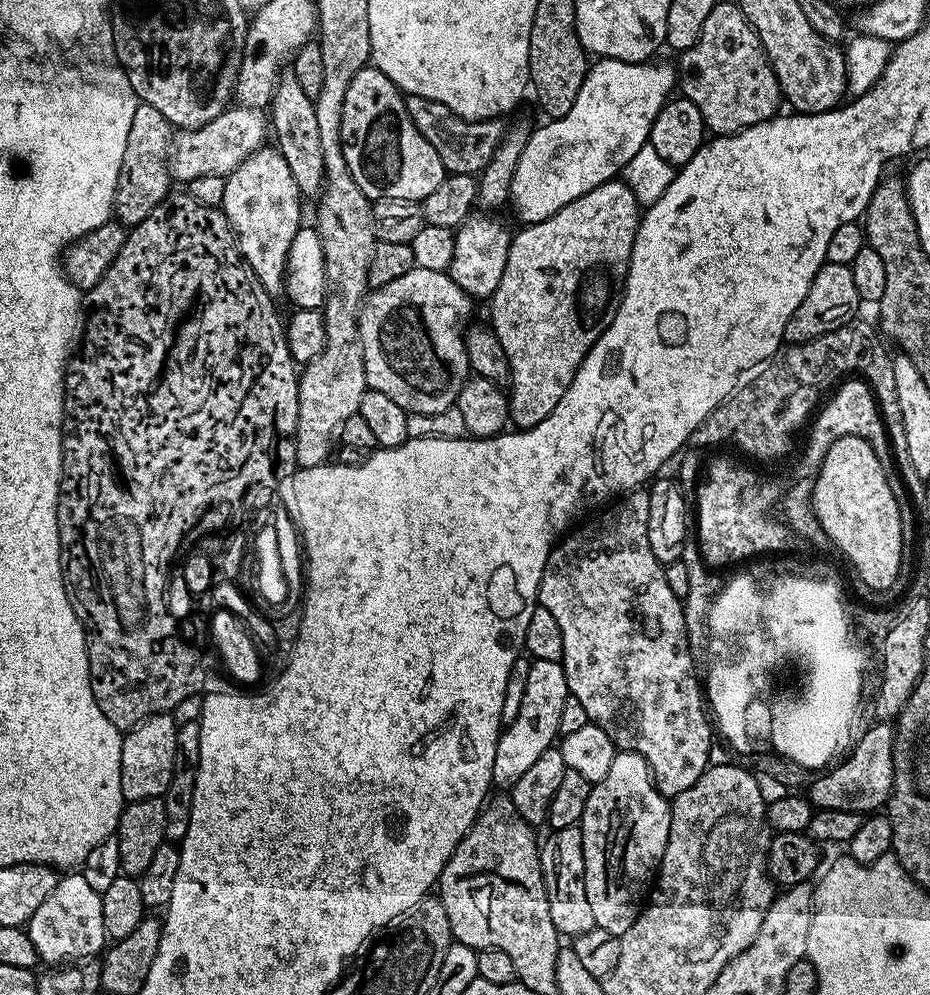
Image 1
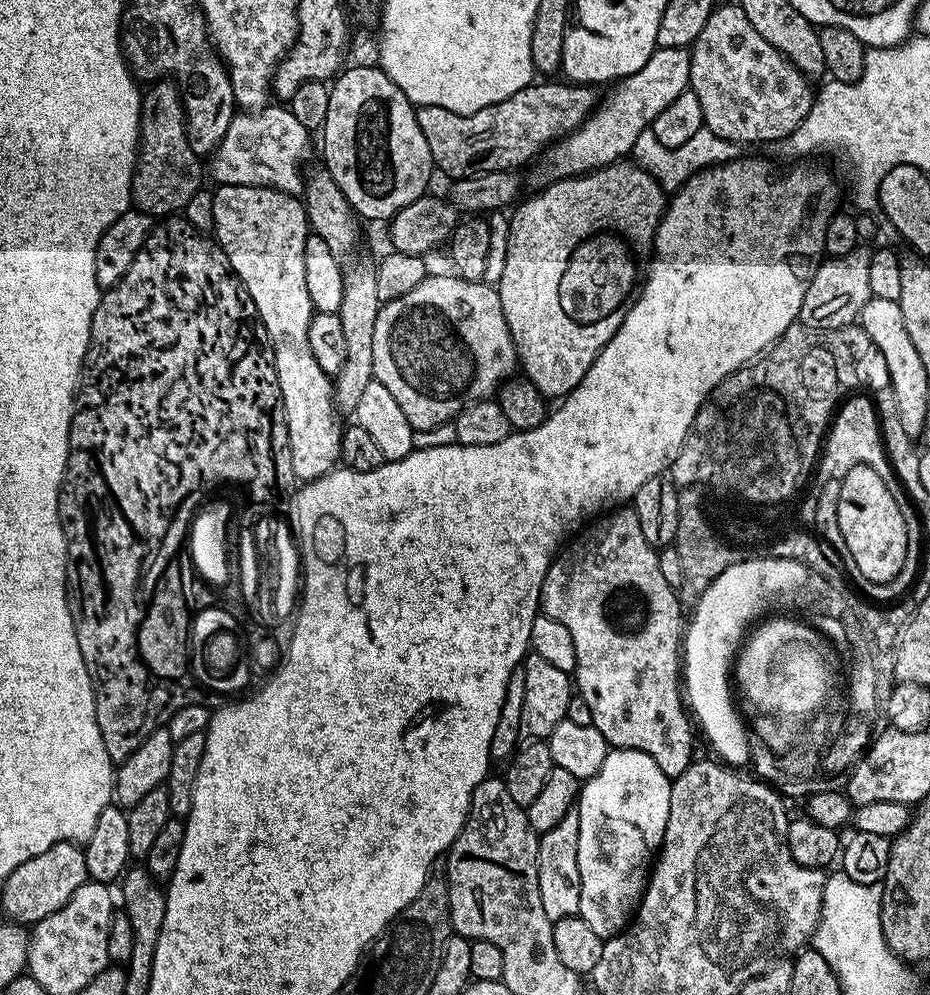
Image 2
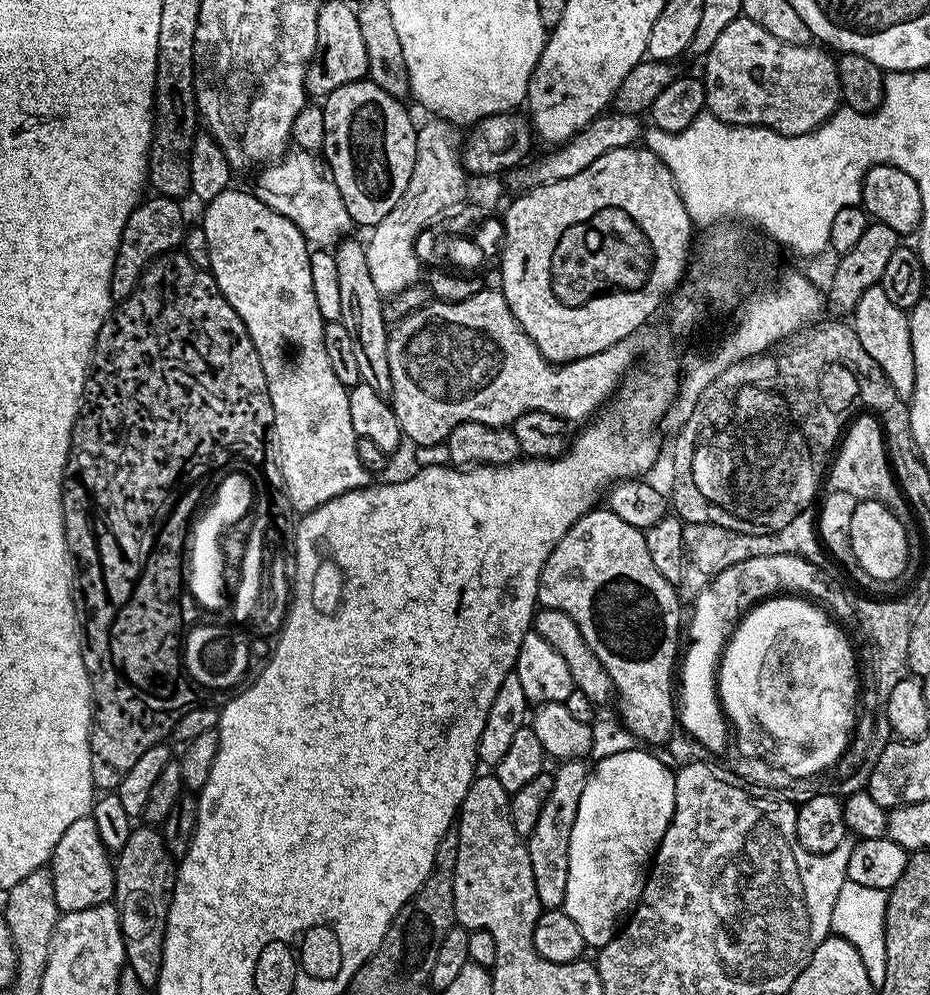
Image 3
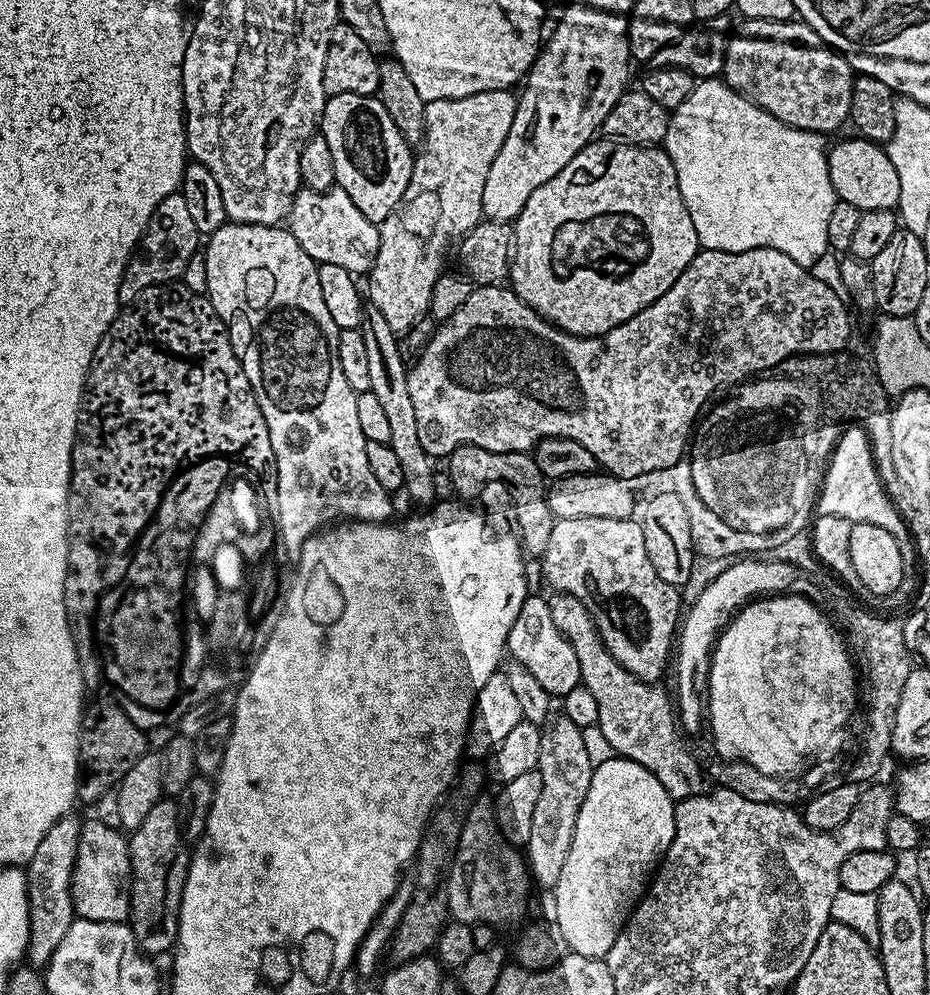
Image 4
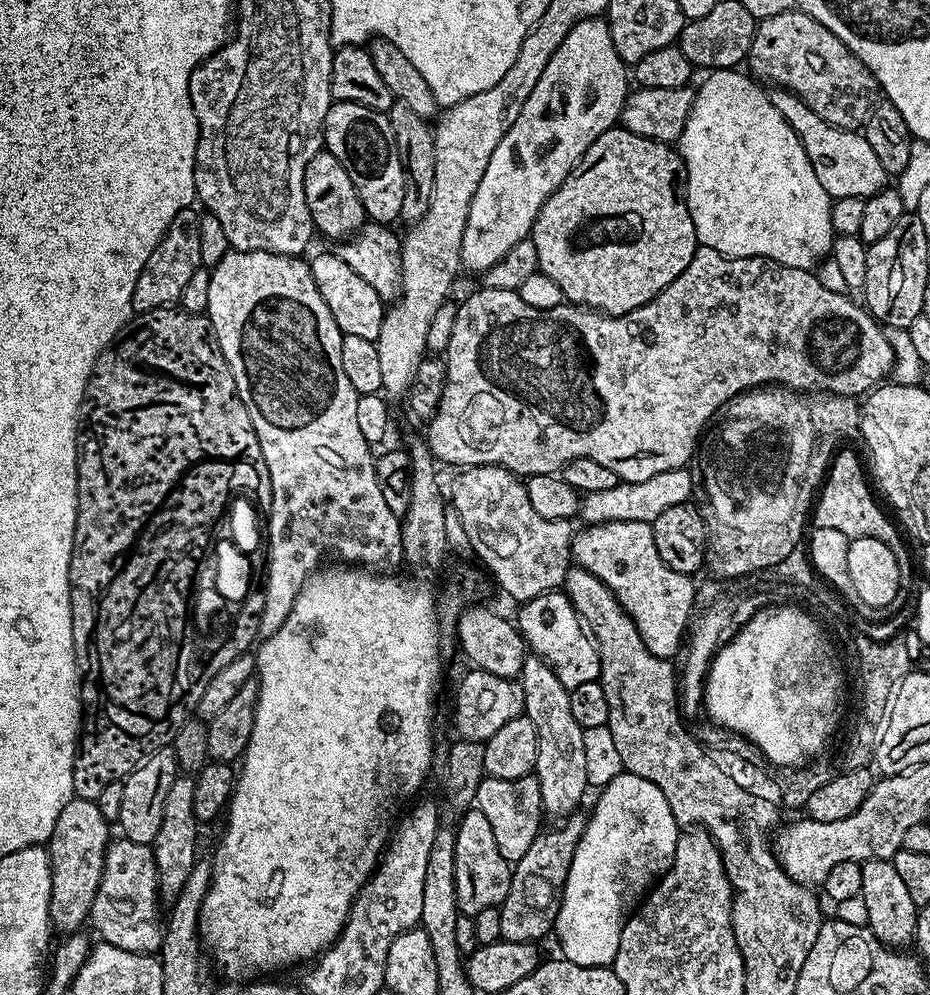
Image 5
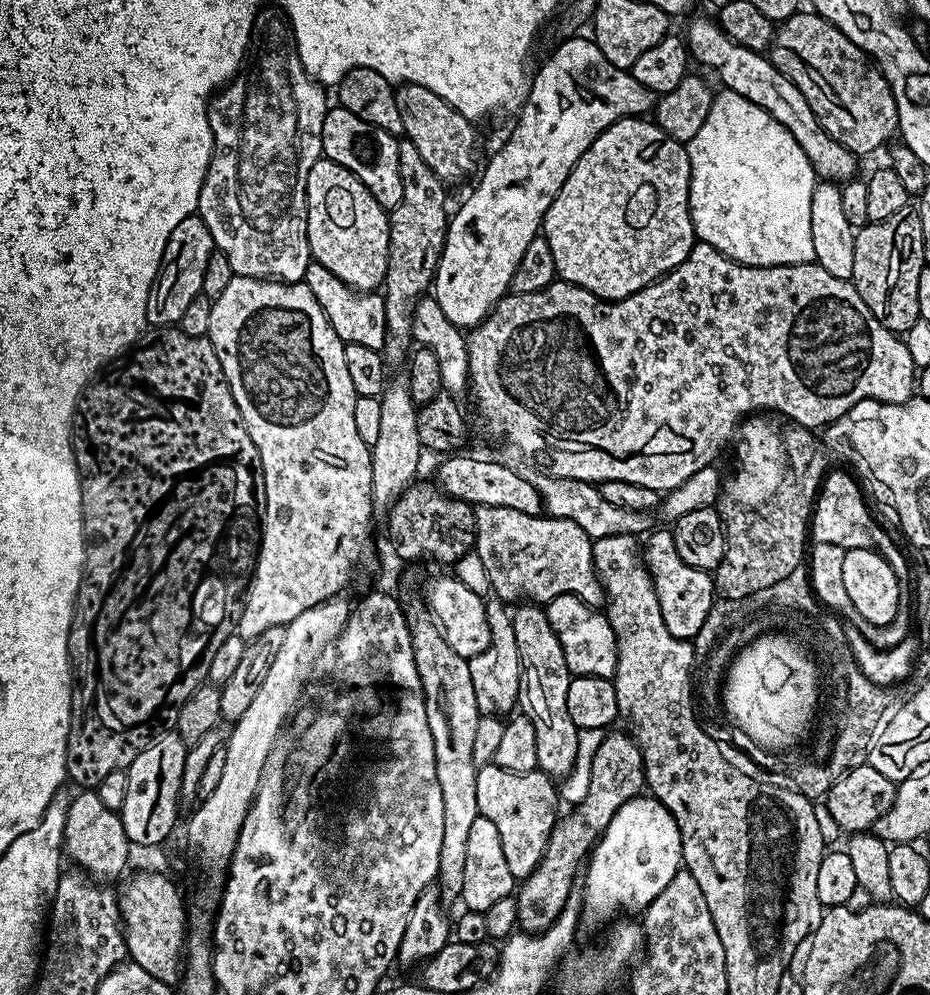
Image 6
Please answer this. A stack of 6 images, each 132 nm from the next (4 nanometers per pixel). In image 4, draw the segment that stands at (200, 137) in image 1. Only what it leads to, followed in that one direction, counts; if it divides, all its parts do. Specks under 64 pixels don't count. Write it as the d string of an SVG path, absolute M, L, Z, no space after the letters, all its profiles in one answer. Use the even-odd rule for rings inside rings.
M338 186L325 192L301 187L293 199L288 229L306 254L317 264L342 266L355 276L365 275L372 268L380 241L379 227L370 221Z

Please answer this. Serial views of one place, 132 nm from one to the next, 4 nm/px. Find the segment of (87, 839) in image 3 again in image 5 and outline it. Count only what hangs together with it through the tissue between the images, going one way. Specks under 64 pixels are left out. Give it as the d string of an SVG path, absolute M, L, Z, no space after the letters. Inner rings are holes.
M123 838L113 839L106 850L102 880L92 903L91 927L96 927L99 939L122 950L156 954L164 937L161 901L158 899L156 863L151 847Z

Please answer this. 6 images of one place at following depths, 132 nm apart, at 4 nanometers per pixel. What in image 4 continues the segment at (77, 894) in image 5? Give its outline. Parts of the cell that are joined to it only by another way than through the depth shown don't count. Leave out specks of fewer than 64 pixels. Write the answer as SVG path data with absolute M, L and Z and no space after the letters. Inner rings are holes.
M76 814L58 818L58 822L54 822L54 826L46 830L46 838L38 842L38 850L34 850L34 854L26 865L28 909L30 910L30 938L26 960L37 970L47 969L49 962L54 958L54 950L58 950L62 938L66 938L66 930L70 930L74 919L72 875L78 854L81 823L81 817L76 817Z

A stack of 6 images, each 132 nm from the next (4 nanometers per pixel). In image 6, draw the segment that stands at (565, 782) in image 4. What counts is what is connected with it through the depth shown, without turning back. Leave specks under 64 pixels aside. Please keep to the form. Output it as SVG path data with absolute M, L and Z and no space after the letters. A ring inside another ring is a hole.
M532 602L521 603L517 608L520 609L513 611L511 617L520 659L518 708L522 715L534 722L534 735L538 738L537 769L553 778L563 778L570 774L574 758L578 758L580 729L570 722L570 710L566 710L566 690L570 690L573 675L568 671L566 654L562 654L562 646L550 626L547 611Z

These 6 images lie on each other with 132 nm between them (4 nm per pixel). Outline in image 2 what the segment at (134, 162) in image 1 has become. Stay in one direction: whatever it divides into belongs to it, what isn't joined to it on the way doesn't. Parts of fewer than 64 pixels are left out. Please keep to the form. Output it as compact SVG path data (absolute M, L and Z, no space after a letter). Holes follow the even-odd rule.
M157 80L140 102L140 143L132 174L132 204L153 218L183 213L186 202L201 191L201 157L190 150L188 125L184 118L184 97L173 81Z

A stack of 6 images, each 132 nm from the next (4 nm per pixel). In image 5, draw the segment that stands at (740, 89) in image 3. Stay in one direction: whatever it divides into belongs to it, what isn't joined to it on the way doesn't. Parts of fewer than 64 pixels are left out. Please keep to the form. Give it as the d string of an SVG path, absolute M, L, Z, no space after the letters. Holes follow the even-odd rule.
M799 10L774 14L757 23L746 64L753 77L761 81L769 80L776 84L772 86L777 89L800 96L802 102L806 102L806 106L818 114L818 118L830 122L836 128L859 129L872 113L872 105L878 100L878 85L867 66L837 36L830 34L822 22Z

